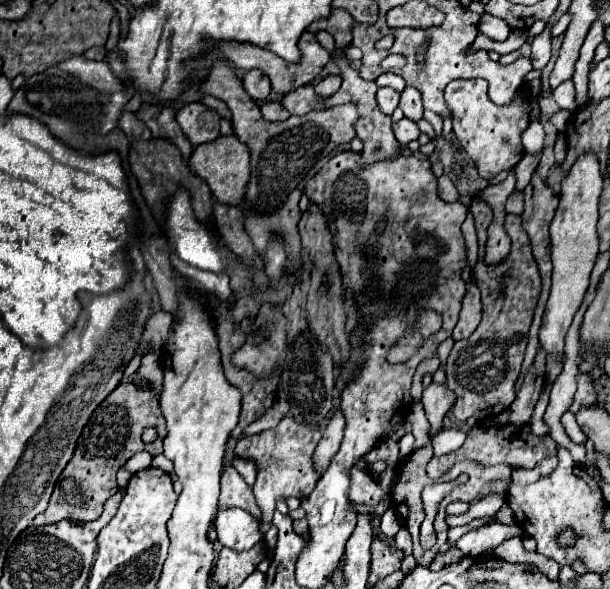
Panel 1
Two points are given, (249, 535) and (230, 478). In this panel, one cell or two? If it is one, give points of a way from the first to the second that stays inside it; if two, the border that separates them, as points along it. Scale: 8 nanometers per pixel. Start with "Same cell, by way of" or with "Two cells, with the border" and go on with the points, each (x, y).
Two cells, with the border (216, 517), (223, 510), (242, 508), (249, 514), (252, 514), (253, 518), (261, 522)

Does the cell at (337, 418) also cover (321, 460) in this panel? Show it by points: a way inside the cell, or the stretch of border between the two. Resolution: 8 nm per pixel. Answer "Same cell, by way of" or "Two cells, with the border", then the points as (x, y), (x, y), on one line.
Same cell, by way of (324, 451)

